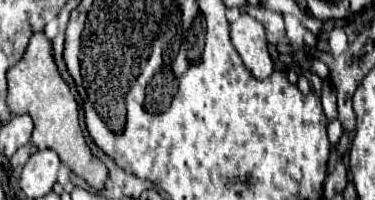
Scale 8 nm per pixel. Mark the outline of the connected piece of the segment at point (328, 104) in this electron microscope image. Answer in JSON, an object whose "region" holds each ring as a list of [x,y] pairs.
{"region":[[[323,79],[323,91],[321,91],[321,101],[323,101],[323,111],[329,119],[337,119],[337,95],[329,79]]]}

